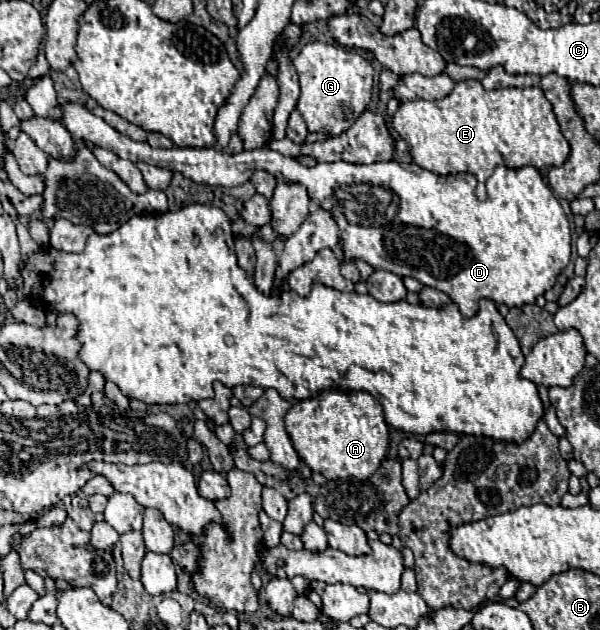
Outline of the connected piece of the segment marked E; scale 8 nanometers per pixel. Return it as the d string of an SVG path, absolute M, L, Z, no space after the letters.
M462 80L442 100L402 102L392 122L396 132L412 146L412 158L418 166L434 174L470 172L476 176L480 188L490 178L496 166L506 166L506 168L534 166L540 174L548 174L550 168L562 166L570 156L570 146L560 132L560 124L556 120L552 104L546 100L540 88L484 90L484 86L478 80Z

